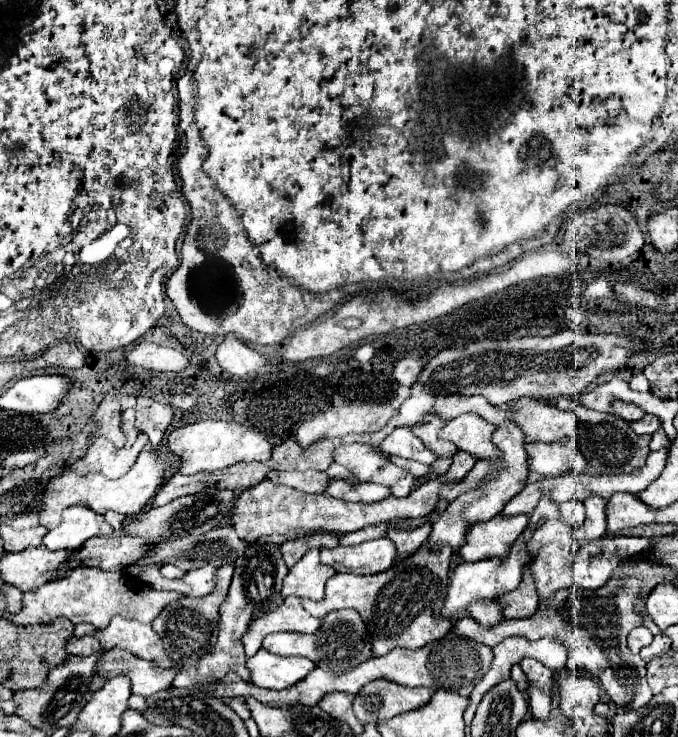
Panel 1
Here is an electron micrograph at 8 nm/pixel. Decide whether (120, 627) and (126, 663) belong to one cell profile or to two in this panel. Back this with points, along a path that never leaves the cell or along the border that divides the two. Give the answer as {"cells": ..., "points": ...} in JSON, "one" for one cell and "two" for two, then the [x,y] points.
{"cells":"two","points":[[104,651],[116,648],[127,650],[138,658],[152,660],[160,668],[165,669],[173,668],[178,664]]}

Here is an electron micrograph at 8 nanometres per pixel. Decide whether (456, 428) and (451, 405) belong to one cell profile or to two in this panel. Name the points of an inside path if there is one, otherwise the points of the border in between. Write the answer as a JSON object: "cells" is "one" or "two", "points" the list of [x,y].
{"cells":"two","points":[[445,423],[452,420],[452,418],[456,418],[456,416],[460,416],[460,414],[472,413],[481,416],[484,420],[496,426]]}

